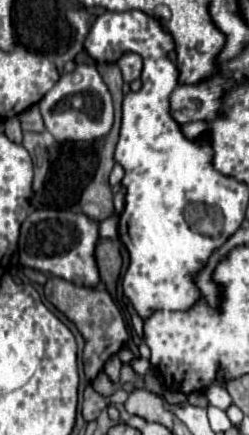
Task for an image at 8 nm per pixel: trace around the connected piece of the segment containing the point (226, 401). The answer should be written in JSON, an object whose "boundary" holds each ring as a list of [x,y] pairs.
{"boundary":[[[212,387],[212,389],[208,389],[204,395],[208,397],[210,405],[220,407],[220,409],[226,409],[226,407],[232,403],[232,399],[230,399],[228,391],[226,391],[226,389],[222,389],[222,387]]]}

